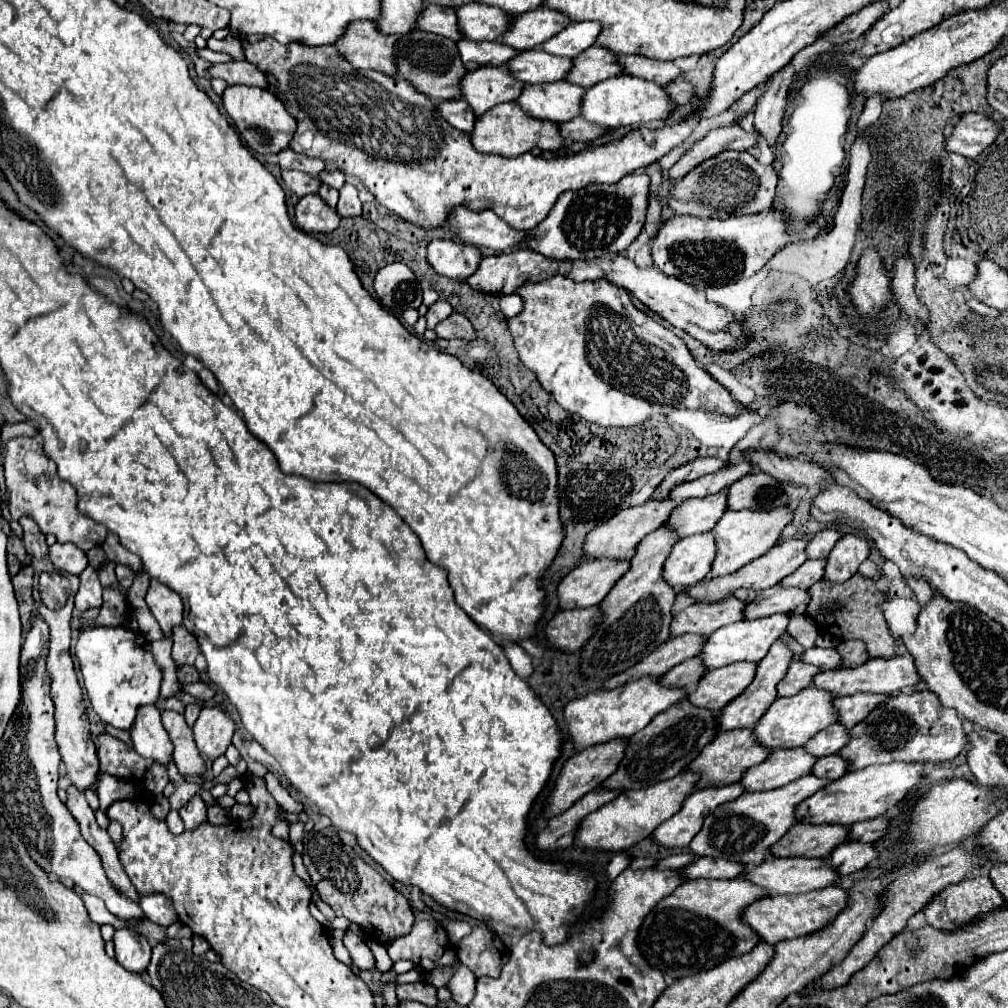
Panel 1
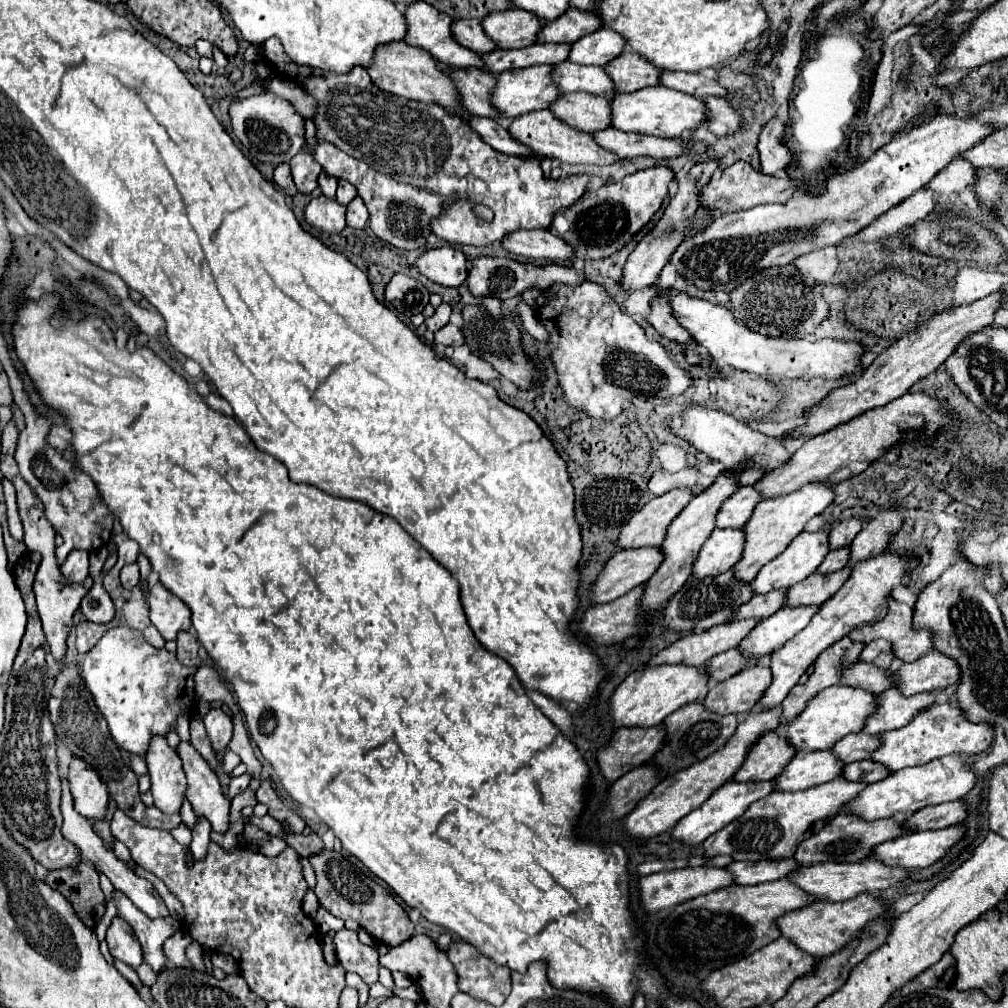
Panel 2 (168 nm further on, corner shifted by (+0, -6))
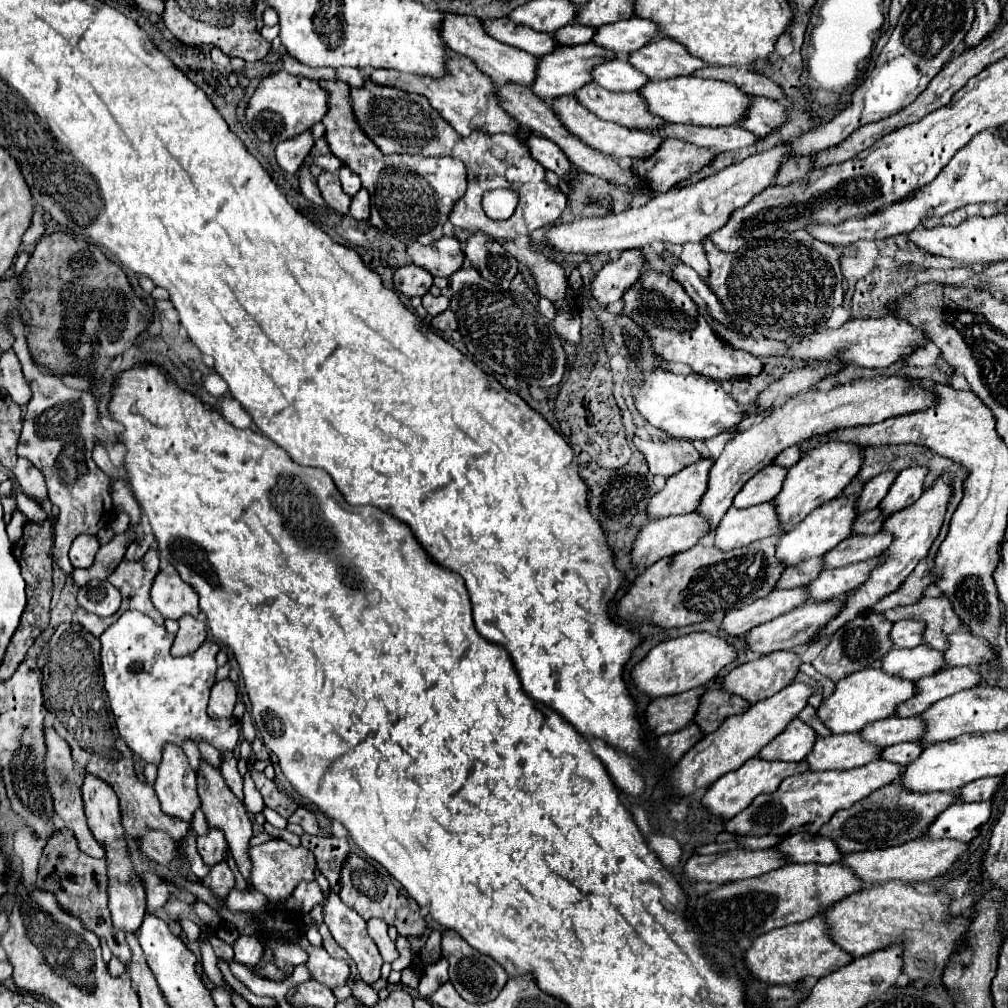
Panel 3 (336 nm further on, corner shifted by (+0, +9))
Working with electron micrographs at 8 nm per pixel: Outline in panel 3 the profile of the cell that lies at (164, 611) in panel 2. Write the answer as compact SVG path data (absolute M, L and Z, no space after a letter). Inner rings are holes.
M168 565L160 569L152 585L152 603L166 617L178 621L182 615L198 617L198 593L180 579L178 571Z

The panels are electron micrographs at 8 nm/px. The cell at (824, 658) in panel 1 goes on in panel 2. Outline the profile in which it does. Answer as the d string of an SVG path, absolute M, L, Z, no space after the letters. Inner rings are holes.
M856 662L842 670L842 684L852 688L862 688L872 694L880 694L888 690L888 682L890 682L888 670L880 670L872 664Z

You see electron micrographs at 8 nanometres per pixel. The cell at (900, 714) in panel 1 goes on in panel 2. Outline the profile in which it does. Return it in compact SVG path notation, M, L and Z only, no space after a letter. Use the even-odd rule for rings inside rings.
M932 704L930 708L924 708L924 712L918 712L910 724L906 724L900 730L880 732L880 746L872 752L872 760L888 768L890 772L896 772L906 766L920 766L934 758L942 758L946 754L964 754L964 756L976 756L988 750L992 742L994 730L988 724L972 724L966 718L962 718L960 710L952 704Z

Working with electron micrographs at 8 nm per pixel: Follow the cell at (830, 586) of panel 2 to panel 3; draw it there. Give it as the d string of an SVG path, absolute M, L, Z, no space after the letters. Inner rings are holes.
M878 531L872 537L854 537L852 535L824 555L826 569L844 567L850 563L878 557L882 551L886 551L886 547L890 547L892 541L894 541L894 537L886 531Z

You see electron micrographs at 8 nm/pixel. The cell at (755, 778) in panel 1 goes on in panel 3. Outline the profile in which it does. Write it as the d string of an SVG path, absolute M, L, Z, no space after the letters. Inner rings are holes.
M844 733L844 735L832 735L828 739L818 737L816 745L812 747L810 755L806 757L808 765L812 771L830 771L830 769L854 769L854 767L862 767L870 761L880 759L882 747L872 745L868 741L864 741L858 733Z

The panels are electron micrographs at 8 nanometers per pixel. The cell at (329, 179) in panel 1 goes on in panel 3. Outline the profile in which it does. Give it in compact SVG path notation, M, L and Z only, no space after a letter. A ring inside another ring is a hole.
M346 165L340 167L340 181L342 181L342 189L344 189L344 193L350 195L350 197L354 197L354 195L360 191L360 187L362 187L360 177L358 177L356 173L352 173Z

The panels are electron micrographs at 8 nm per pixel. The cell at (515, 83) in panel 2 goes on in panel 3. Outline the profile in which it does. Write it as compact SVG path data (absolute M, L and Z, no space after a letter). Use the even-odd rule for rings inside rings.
M584 43L584 45L574 45L574 47L560 47L550 55L538 57L538 71L536 79L532 81L530 89L534 95L538 95L544 101L552 101L554 97L562 95L574 95L574 91L580 89L580 85L588 85L592 81L592 69L594 65L600 65L602 61L612 61L616 59L618 53L606 53L606 49L594 45L594 43Z

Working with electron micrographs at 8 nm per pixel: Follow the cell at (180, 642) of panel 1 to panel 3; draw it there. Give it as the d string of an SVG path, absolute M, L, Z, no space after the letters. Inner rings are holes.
M192 615L180 617L178 623L180 623L180 629L176 633L172 653L174 655L190 655L204 643L204 639L208 635L206 625L202 621L198 621L198 619L194 619Z

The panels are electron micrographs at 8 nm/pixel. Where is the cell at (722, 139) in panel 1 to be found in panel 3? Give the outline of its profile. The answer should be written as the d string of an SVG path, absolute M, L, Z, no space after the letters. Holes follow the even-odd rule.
M624 251L616 261L608 261L594 277L590 295L600 305L610 305L622 297L622 293L634 285L644 271L644 259L640 251Z

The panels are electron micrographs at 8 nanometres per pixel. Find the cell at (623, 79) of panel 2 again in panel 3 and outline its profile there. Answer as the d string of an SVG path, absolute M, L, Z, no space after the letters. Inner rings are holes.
M658 37L650 41L642 49L630 53L628 61L652 81L692 75L694 71L706 67L702 59L688 53L682 43L670 37Z

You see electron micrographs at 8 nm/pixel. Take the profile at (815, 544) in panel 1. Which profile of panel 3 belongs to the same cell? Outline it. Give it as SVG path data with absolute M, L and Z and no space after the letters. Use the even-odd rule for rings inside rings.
M880 473L878 477L870 479L860 493L858 513L864 513L866 509L874 509L876 505L880 505L880 501L886 497L886 493L896 477L898 477L898 473Z

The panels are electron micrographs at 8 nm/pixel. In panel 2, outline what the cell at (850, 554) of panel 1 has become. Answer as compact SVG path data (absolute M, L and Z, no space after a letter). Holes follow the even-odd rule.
M886 510L876 514L866 528L858 532L854 542L850 544L850 568L862 560L874 558L886 550L890 536L902 526L904 516L894 510Z

